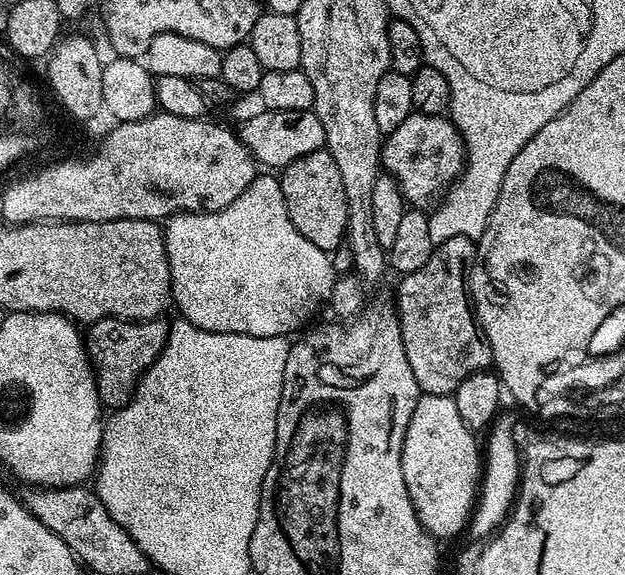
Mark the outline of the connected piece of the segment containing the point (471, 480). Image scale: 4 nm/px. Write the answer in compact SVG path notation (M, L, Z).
M420 394L413 417L409 417L403 442L403 472L413 509L421 525L436 540L447 539L462 527L464 530L472 517L477 503L477 488L481 483L481 447L475 444L475 439L476 432L467 427L465 421L461 421L461 413L457 413L457 405L451 395Z

